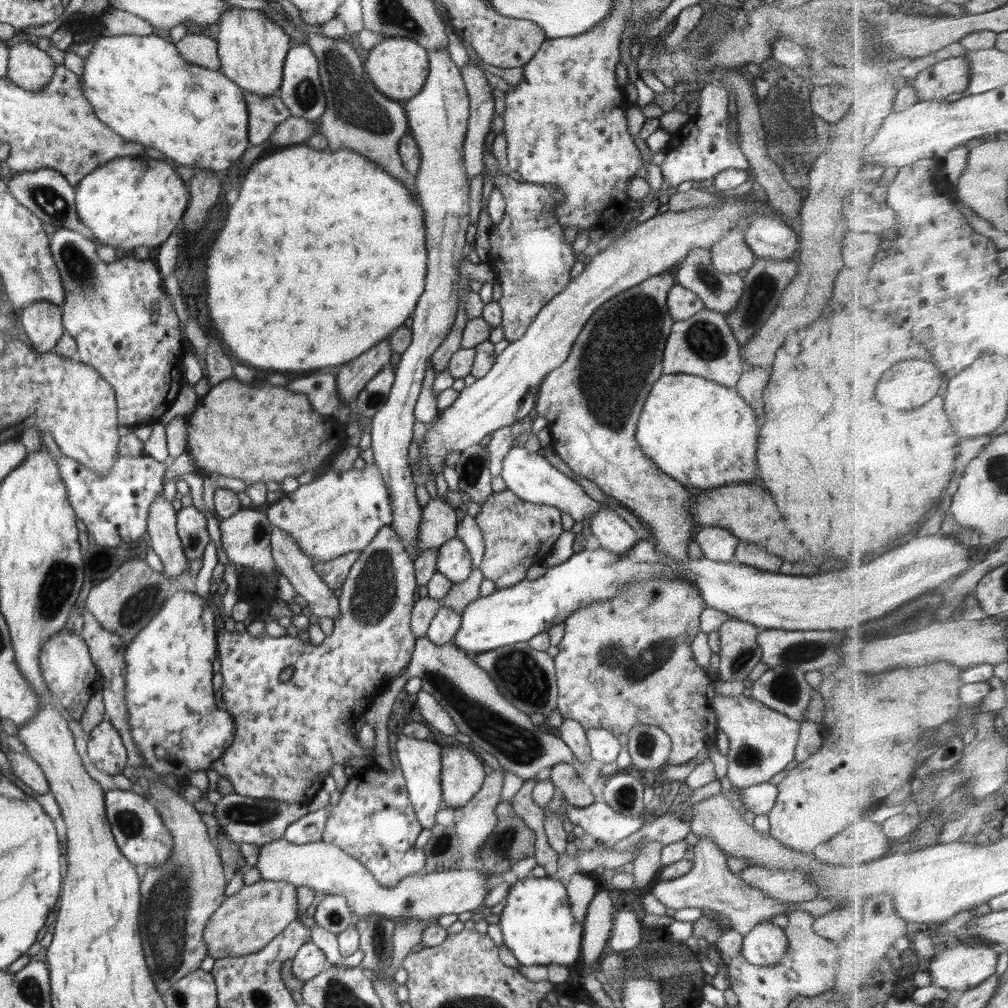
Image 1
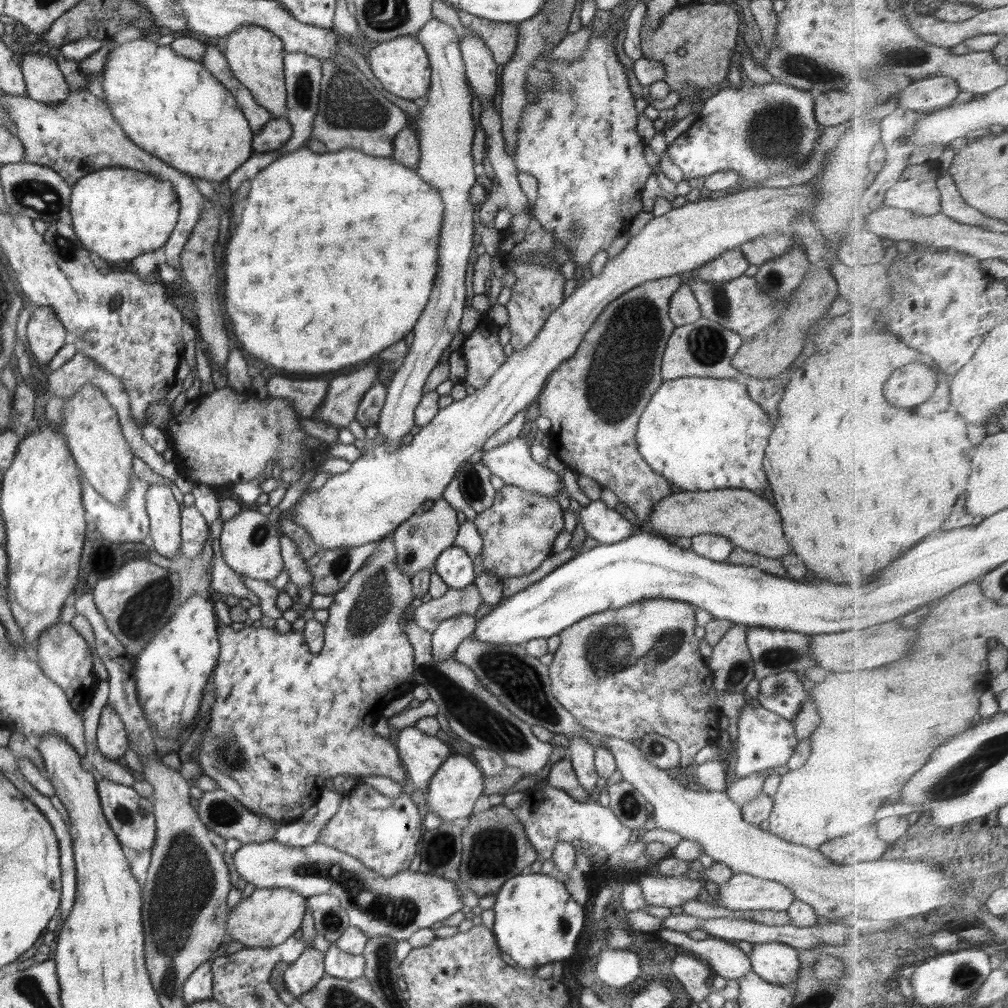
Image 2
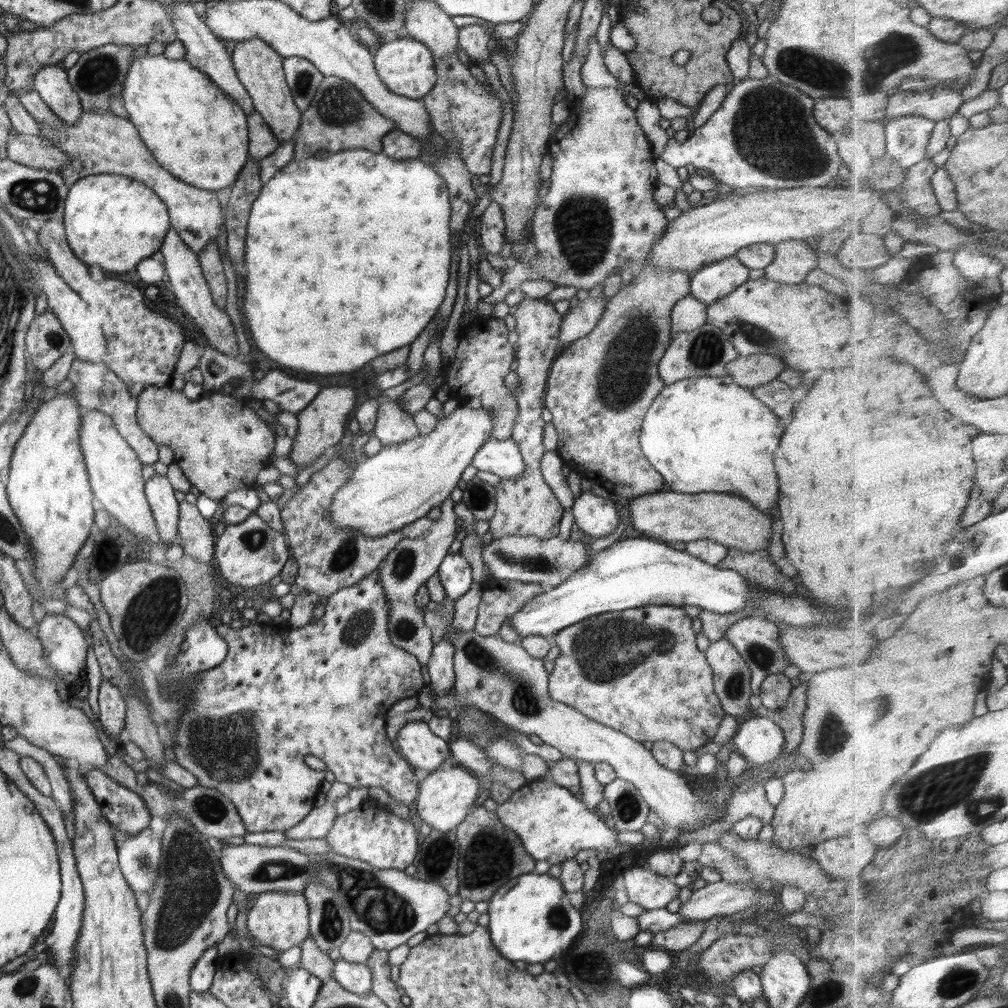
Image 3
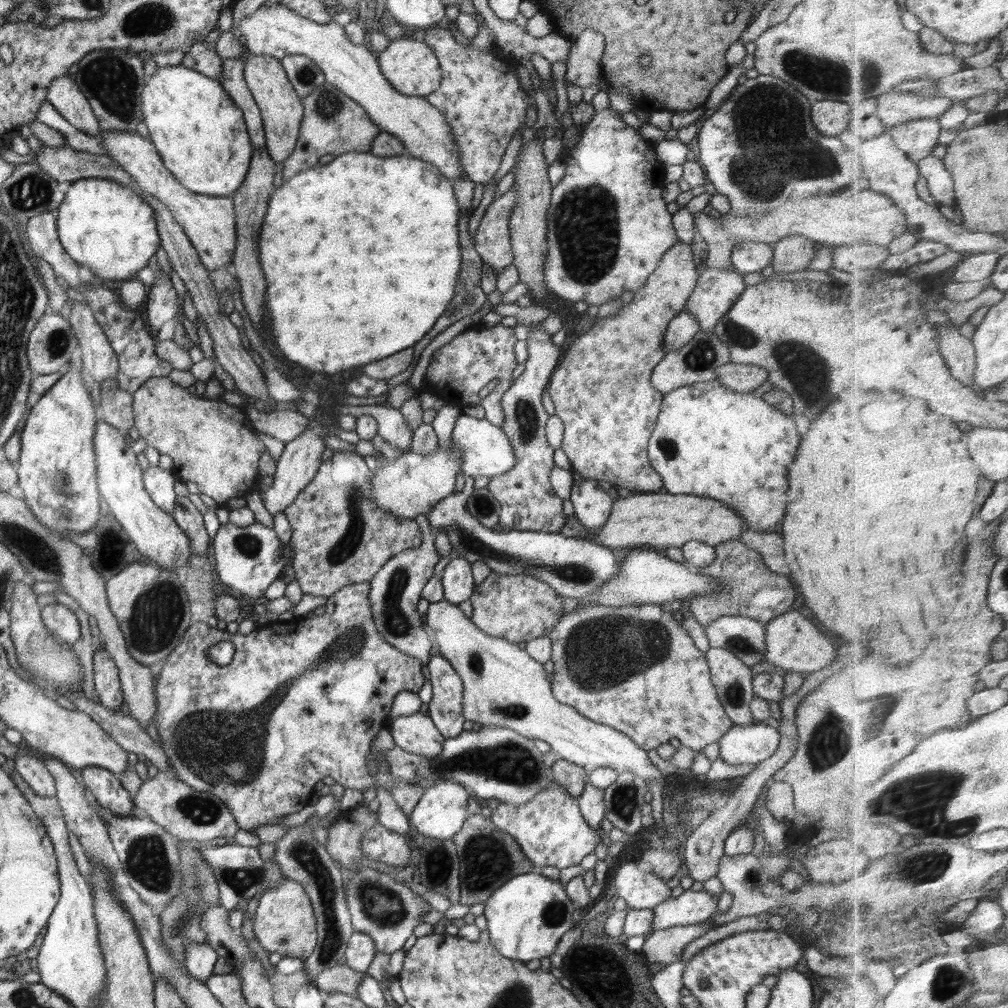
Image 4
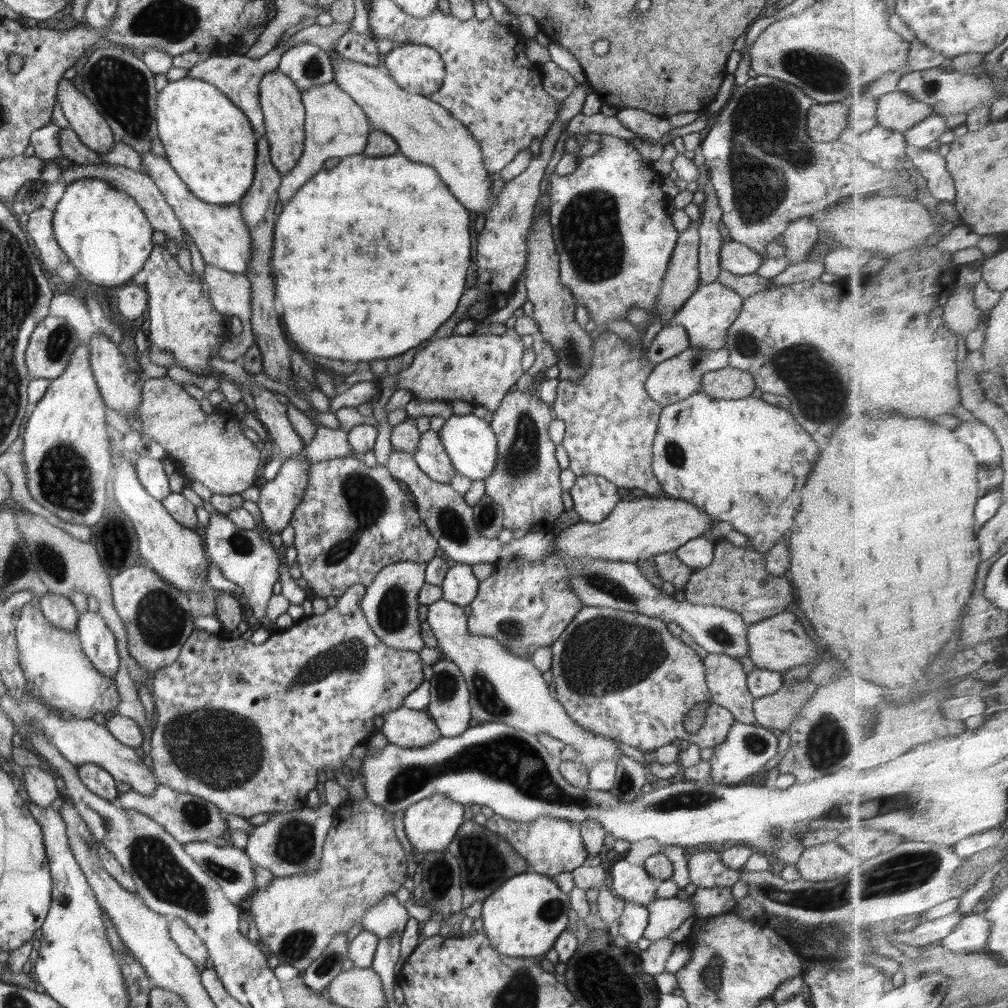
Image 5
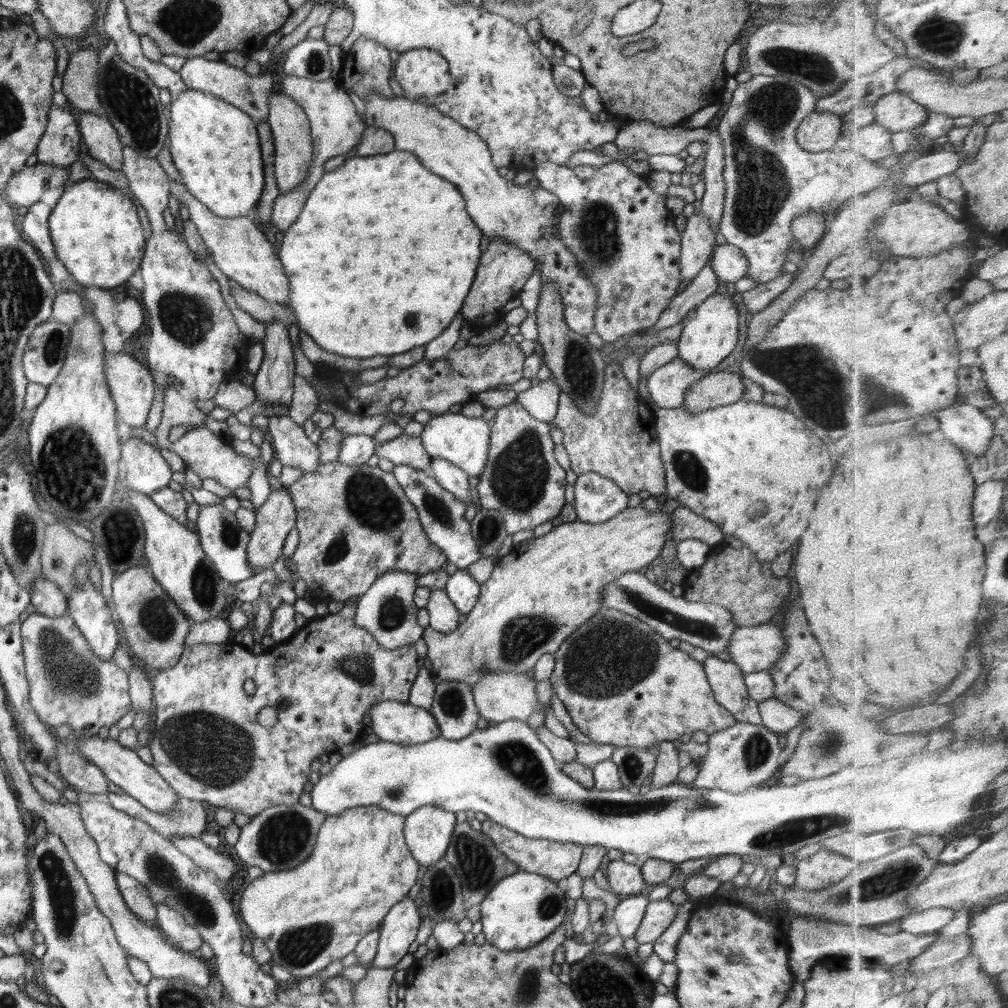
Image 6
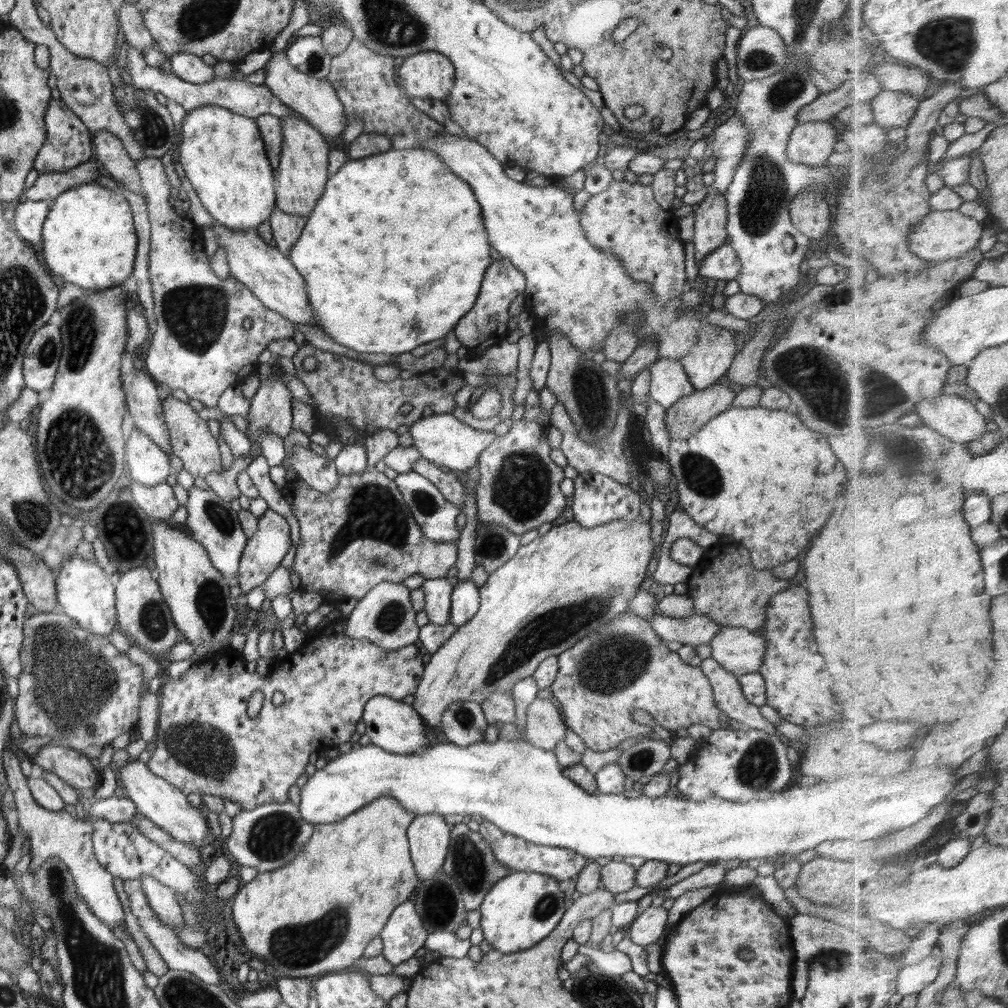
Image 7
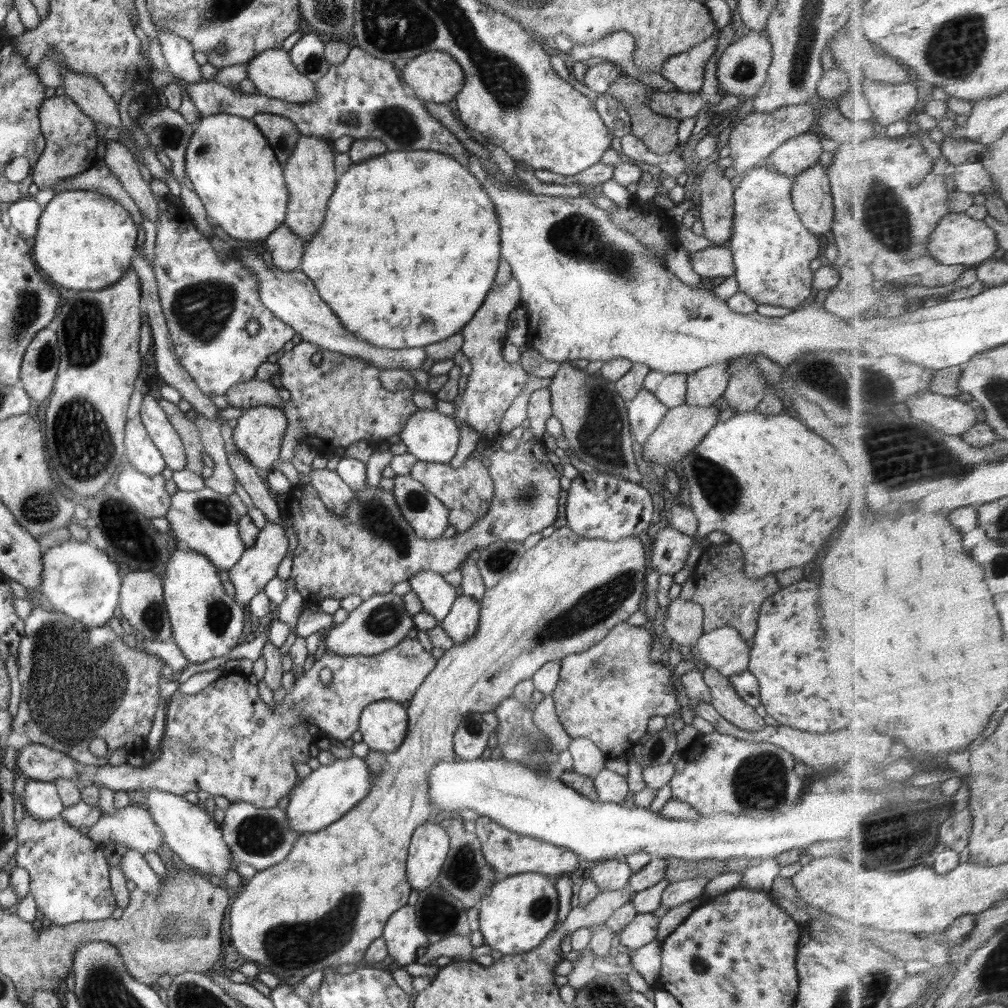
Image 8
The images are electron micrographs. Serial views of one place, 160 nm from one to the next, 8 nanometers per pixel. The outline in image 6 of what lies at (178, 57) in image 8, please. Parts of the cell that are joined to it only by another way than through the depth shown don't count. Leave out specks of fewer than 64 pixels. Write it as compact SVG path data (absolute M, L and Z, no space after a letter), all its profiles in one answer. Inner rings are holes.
M202 57L187 58L186 64L182 66L179 74L188 89L203 91L241 108L250 115L256 124L267 120L269 115L268 102L279 77L279 72L274 67L265 66L260 74L250 76L244 71L244 68L230 67L221 61L214 62Z

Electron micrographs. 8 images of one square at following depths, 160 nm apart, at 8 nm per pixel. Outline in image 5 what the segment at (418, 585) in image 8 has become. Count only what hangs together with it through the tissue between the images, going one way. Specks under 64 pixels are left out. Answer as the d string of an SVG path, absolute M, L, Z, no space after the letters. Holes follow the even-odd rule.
M441 599L428 605L428 609L426 622L431 626L441 652L449 661L456 664L465 679L470 693L471 718L483 723L501 722L536 736L538 733L549 734L564 742L565 745L573 746L579 752L578 760L588 768L595 762L603 760L617 761L620 755L624 755L618 747L618 740L601 734L594 734L583 726L576 724L574 719L570 718L565 708L550 696L549 685L544 681L543 674L536 669L530 659L520 658L512 654L506 646L502 646L495 638L490 638L483 634L470 634L467 627L468 616L462 607L452 605L452 602Z

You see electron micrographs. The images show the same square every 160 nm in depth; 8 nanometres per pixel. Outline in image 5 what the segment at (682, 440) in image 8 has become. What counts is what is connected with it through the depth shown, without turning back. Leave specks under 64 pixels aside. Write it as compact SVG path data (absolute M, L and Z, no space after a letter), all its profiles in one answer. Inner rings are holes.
M728 365L703 374L700 389L712 398L740 399L752 395L756 383L749 372Z

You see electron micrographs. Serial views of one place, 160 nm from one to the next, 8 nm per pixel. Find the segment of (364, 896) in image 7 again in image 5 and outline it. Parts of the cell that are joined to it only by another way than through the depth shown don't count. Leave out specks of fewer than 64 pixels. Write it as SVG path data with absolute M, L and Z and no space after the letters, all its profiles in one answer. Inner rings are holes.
M368 797L346 801L335 809L320 864L313 873L274 877L266 888L256 889L252 894L250 914L267 954L278 958L279 964L289 964L299 971L306 970L314 959L320 958L335 934L347 934L354 924L361 922L369 906L378 904L387 894L395 894L403 886L408 872L406 862L407 856L397 839L392 813L376 806Z

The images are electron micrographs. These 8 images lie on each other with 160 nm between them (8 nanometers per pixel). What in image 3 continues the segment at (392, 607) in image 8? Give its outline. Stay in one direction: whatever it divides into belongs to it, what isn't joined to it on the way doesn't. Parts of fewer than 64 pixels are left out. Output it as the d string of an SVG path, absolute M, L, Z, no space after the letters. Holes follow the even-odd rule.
M448 497L442 502L441 515L437 520L422 517L401 528L402 539L378 566L384 594L390 605L390 620L388 620L388 634L392 644L413 654L423 666L427 665L433 651L432 631L425 624L425 610L415 604L417 591L434 575L460 530L462 524L454 513L455 502Z

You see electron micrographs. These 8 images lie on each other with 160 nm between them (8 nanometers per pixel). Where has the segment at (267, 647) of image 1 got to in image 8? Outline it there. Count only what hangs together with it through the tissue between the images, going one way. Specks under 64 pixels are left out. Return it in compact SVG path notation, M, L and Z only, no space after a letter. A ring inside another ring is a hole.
M406 637L404 640L400 641L396 646L381 652L380 654L368 654L368 655L356 655L352 654L349 656L342 656L341 654L335 654L335 652L331 652L331 650L326 650L326 652L318 659L318 661L314 661L309 663L306 667L306 670L302 671L302 675L294 681L294 685L292 685L292 689L287 691L286 697L284 697L284 702L282 704L276 702L276 707L274 709L270 709L262 699L260 699L260 695L258 695L258 688L254 686L254 684L250 684L247 676L242 674L241 672L234 672L226 673L220 675L217 680L214 680L206 689L194 694L194 695L184 695L184 693L180 693L180 691L176 691L172 694L170 699L170 703L166 706L166 715L165 715L165 731L161 740L161 748L162 754L152 763L148 763L141 768L133 767L129 765L127 762L123 763L119 766L112 766L107 761L102 766L97 766L96 772L83 772L80 773L77 778L75 779L80 786L84 784L87 785L94 785L94 786L105 786L106 788L110 788L110 790L124 790L127 791L134 796L146 792L149 788L157 788L158 790L163 790L164 792L170 792L172 794L178 795L185 795L186 793L196 793L198 790L204 790L204 792L208 792L208 794L212 794L212 796L224 796L230 802L249 802L253 804L256 808L272 808L278 806L278 803L282 800L286 800L289 791L291 791L294 787L296 782L298 781L298 776L296 774L296 770L294 769L295 762L308 762L309 761L309 746L322 738L334 738L334 740L339 740L343 743L350 744L350 738L356 730L359 730L359 718L362 714L362 711L366 706L372 704L372 702L388 699L391 701L396 701L399 703L406 702L406 700L410 700L414 695L415 692L419 690L418 687L422 685L422 682L426 679L426 676L434 670L434 666L436 666L437 660L431 655L431 653L426 652L424 647L420 645L420 641L418 639L411 639L410 637ZM323 668L328 668L332 672L332 681L329 686L324 685L320 681L320 671Z

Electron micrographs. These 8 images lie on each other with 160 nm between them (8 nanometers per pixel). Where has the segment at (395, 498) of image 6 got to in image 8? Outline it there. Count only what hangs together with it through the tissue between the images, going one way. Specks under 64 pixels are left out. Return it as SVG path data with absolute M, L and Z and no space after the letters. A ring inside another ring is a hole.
M532 437L527 442L519 441L518 447L508 453L502 448L494 451L489 458L492 461L489 473L494 483L495 493L488 512L466 532L456 534L453 538L422 539L416 537L414 530L402 516L390 491L382 491L380 486L367 484L362 490L354 491L351 503L345 514L334 514L321 501L317 490L310 484L302 484L288 492L287 510L294 533L298 539L298 547L293 553L291 578L296 590L308 604L317 604L323 599L342 599L355 594L362 601L368 600L372 594L386 594L396 584L408 581L420 572L434 572L445 576L459 569L460 564L468 556L488 547L496 540L512 540L521 542L532 534L542 533L547 526L556 522L558 506L560 506L560 477L562 476L549 461L548 450L542 439Z

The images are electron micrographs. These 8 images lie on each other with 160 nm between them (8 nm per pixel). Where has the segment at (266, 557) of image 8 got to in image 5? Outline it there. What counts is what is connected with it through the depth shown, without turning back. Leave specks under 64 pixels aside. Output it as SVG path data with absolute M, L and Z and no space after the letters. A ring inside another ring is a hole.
M301 452L287 458L276 477L261 485L257 504L267 533L280 533L290 524L308 486L308 467L311 462Z

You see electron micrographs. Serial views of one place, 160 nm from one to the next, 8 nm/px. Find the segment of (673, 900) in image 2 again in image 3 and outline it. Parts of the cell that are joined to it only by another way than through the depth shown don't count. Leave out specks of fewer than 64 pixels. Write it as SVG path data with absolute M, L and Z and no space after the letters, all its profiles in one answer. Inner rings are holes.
M629 866L623 876L629 901L639 904L643 909L666 908L671 900L678 897L680 887L674 880L649 868Z

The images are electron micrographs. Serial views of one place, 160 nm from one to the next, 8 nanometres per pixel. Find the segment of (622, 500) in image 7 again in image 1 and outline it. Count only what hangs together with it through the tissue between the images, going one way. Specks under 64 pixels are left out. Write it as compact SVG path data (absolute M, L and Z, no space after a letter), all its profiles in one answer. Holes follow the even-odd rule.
M600 509L591 516L592 534L600 542L600 547L614 556L624 556L638 542L637 534L628 522L612 509Z

